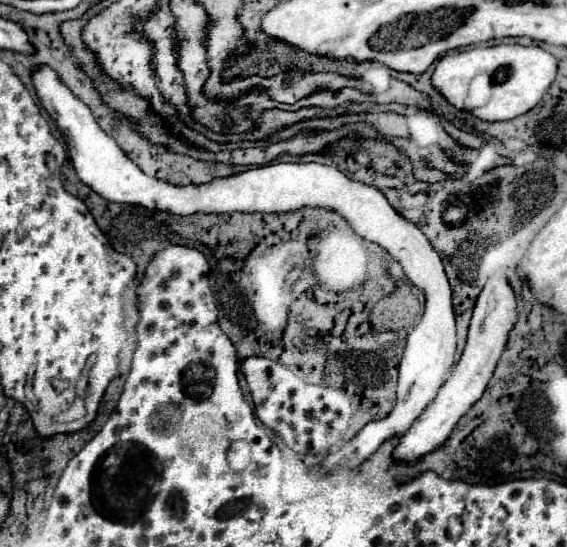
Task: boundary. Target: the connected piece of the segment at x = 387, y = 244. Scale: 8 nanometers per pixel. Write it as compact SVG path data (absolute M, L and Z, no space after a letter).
M34 66L32 84L40 98L42 108L56 122L66 148L72 158L72 166L78 178L90 186L96 194L110 202L120 204L136 204L148 210L164 210L172 214L230 214L230 212L292 212L302 206L320 206L338 212L346 218L352 230L380 244L404 270L406 278L424 292L426 308L418 326L408 334L406 348L400 360L400 378L398 378L398 400L392 414L384 420L368 422L356 438L346 442L342 448L332 450L322 466L326 470L332 468L354 468L362 464L370 454L374 454L382 442L396 434L404 434L412 422L424 412L424 408L432 402L438 388L448 378L454 366L456 352L456 332L454 332L454 310L452 310L452 288L444 272L442 258L432 248L428 238L420 232L418 226L396 214L384 194L380 190L354 182L346 178L334 166L322 164L268 164L260 168L252 168L242 174L228 176L224 180L216 180L204 186L172 186L160 182L156 178L146 176L114 142L112 136L104 134L104 130L96 124L90 108L72 94L72 90L60 82L58 74L50 66Z

